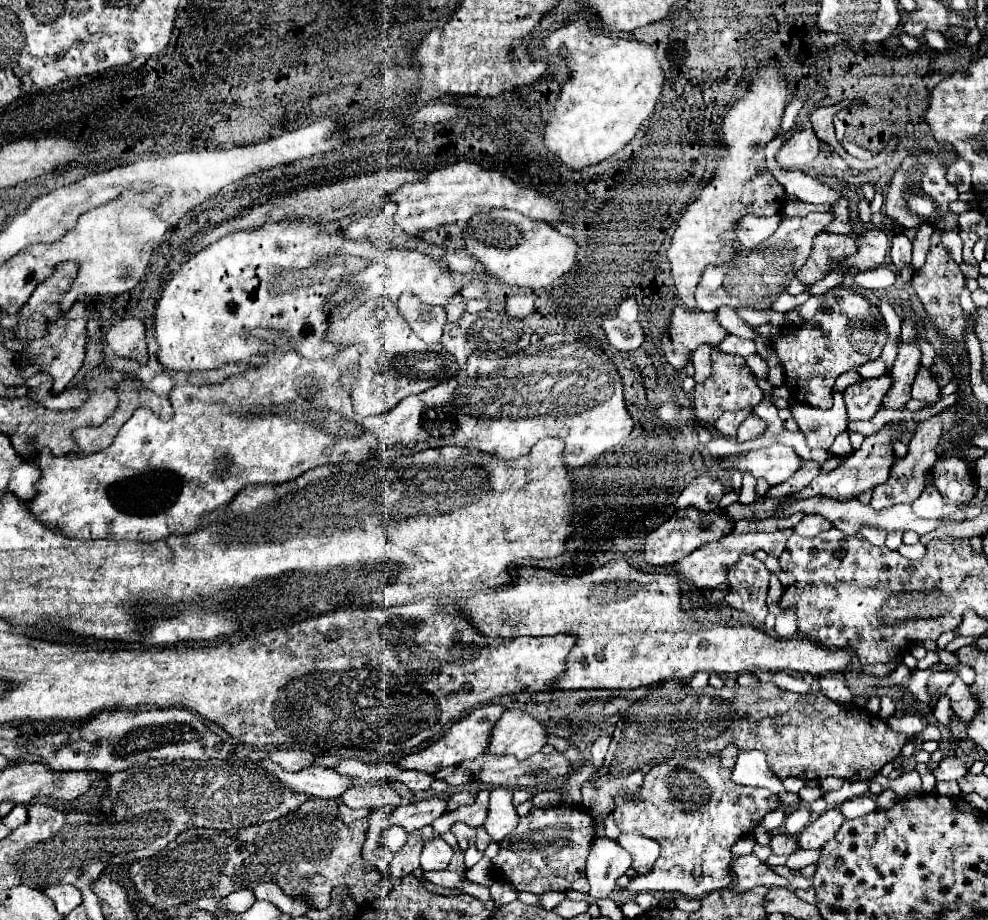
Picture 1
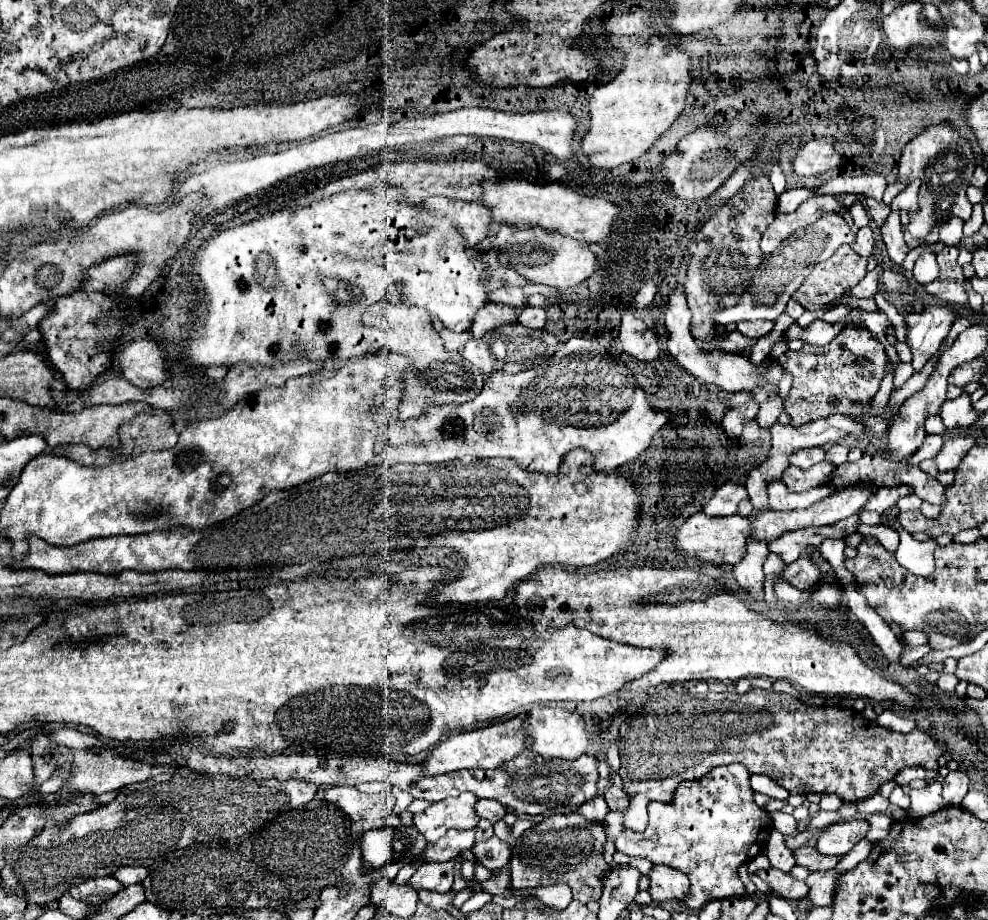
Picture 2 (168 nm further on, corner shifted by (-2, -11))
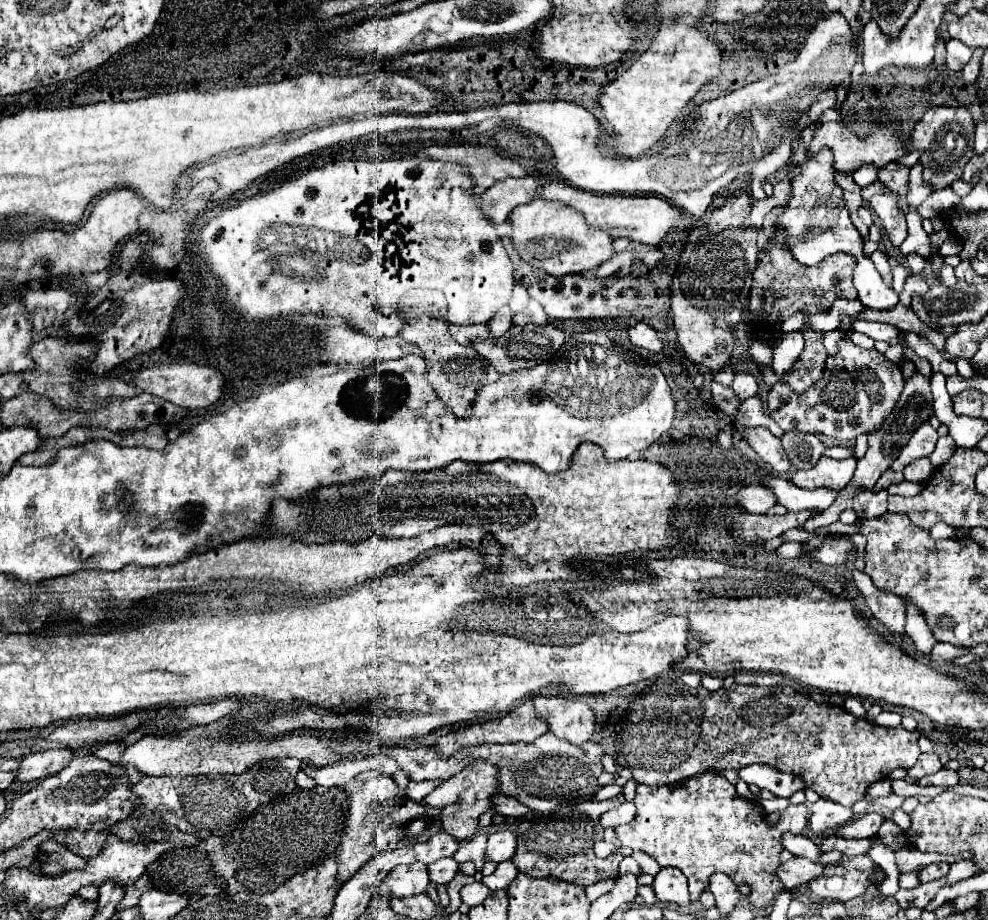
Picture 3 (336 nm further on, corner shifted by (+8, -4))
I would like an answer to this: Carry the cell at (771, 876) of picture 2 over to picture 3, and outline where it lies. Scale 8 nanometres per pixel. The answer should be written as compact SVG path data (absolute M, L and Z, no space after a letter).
M794 857L794 859L786 861L786 863L782 863L776 873L782 879L782 883L784 883L786 889L794 889L794 887L806 885L812 879L820 877L824 873L824 867L818 865L818 863L814 863L814 861Z

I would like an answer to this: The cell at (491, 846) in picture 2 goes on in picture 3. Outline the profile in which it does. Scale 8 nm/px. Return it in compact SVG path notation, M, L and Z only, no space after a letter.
M508 829L496 831L488 837L488 851L486 851L486 861L508 861L516 853L516 835Z

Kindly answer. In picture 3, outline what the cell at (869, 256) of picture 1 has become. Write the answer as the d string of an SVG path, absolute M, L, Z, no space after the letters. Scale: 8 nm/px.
M912 275L912 277L906 281L906 293L904 293L904 297L906 297L906 295L910 295L910 293L914 293L914 291L918 291L918 293L926 295L926 293L930 291L928 281L926 281L924 277L920 277L920 275Z

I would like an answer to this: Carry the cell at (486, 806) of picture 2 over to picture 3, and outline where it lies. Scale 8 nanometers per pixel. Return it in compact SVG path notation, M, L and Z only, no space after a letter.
M494 797L494 807L498 807L498 811L506 817L516 817L516 819L526 819L532 811L526 809L526 805L522 805L520 801L514 801L514 797Z

